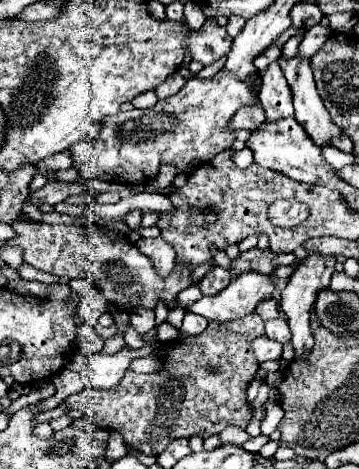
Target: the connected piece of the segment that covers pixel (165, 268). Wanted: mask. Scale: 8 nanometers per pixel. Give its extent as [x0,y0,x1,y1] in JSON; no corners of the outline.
[135,236,175,274]

